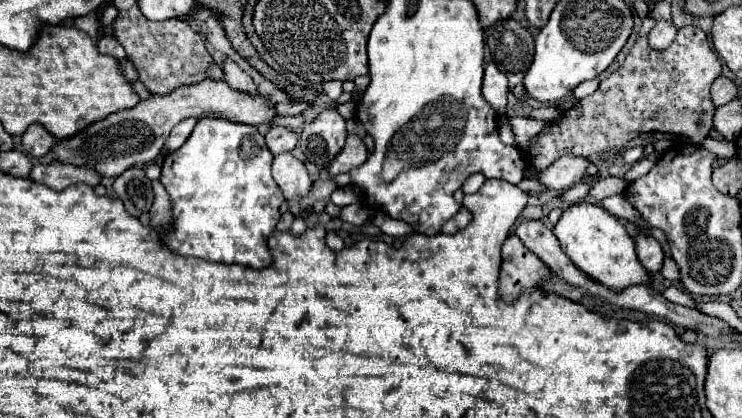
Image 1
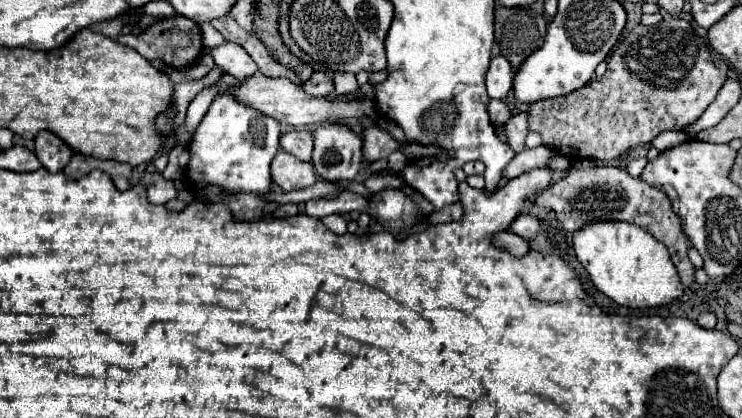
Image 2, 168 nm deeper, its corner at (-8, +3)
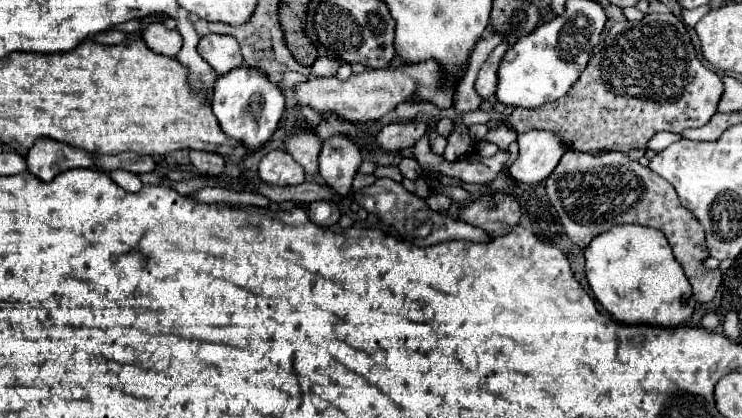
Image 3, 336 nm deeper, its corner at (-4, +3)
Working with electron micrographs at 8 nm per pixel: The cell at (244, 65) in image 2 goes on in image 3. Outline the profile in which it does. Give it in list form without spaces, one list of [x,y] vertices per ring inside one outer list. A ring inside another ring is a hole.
[[[205,35],[205,37],[201,37],[197,51],[219,75],[243,65],[239,43],[227,35]]]

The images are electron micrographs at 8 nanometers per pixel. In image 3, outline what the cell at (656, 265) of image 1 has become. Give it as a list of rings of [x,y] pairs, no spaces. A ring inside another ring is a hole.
[[[569,149],[561,157],[555,171],[545,179],[545,189],[551,205],[557,209],[565,233],[575,245],[579,245],[581,251],[587,249],[591,239],[615,225],[639,223],[655,227],[669,239],[675,259],[683,265],[683,271],[693,287],[695,299],[707,303],[715,297],[723,279],[723,271],[707,269],[703,265],[709,257],[703,227],[699,227],[695,215],[691,215],[691,211],[679,203],[675,187],[671,187],[671,183],[667,183],[661,175],[655,175],[655,171],[649,167],[643,167],[639,161],[621,151],[593,155]]]

